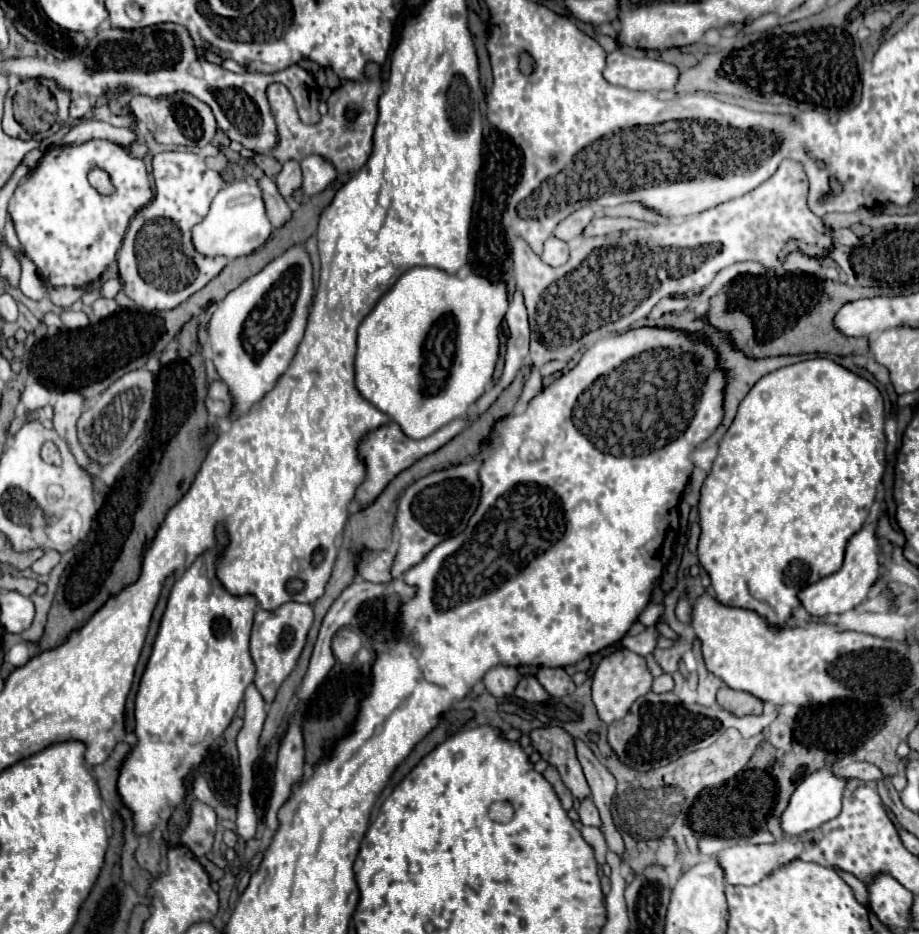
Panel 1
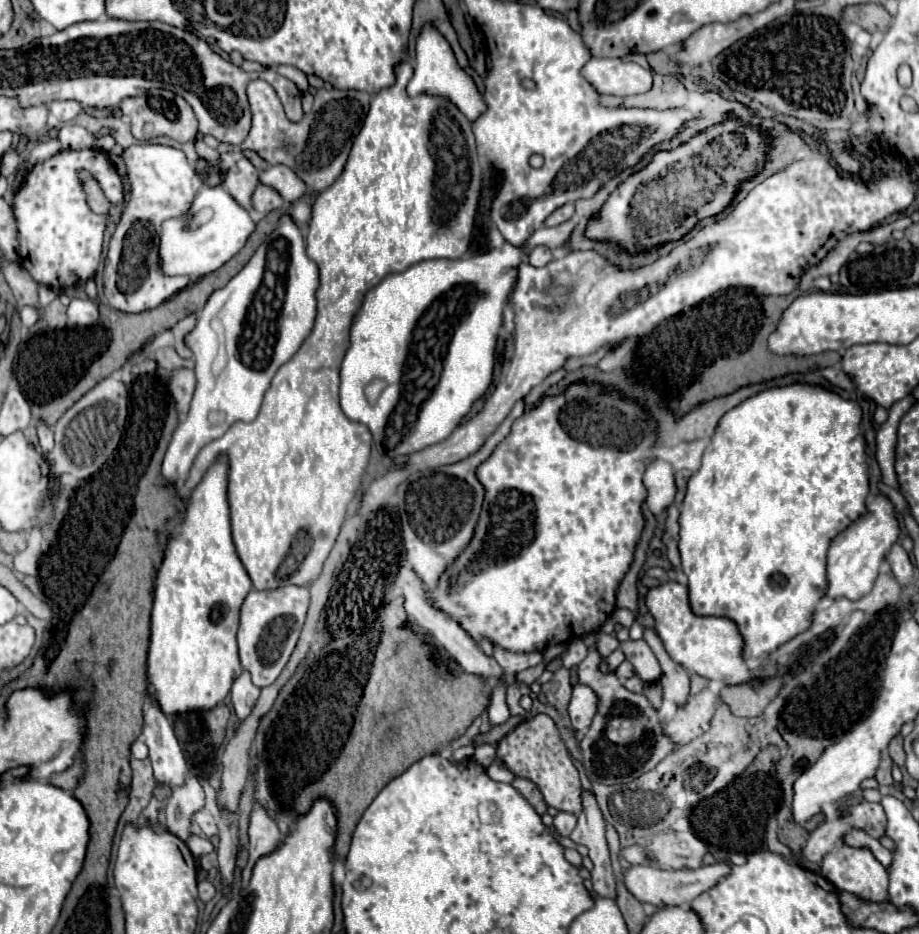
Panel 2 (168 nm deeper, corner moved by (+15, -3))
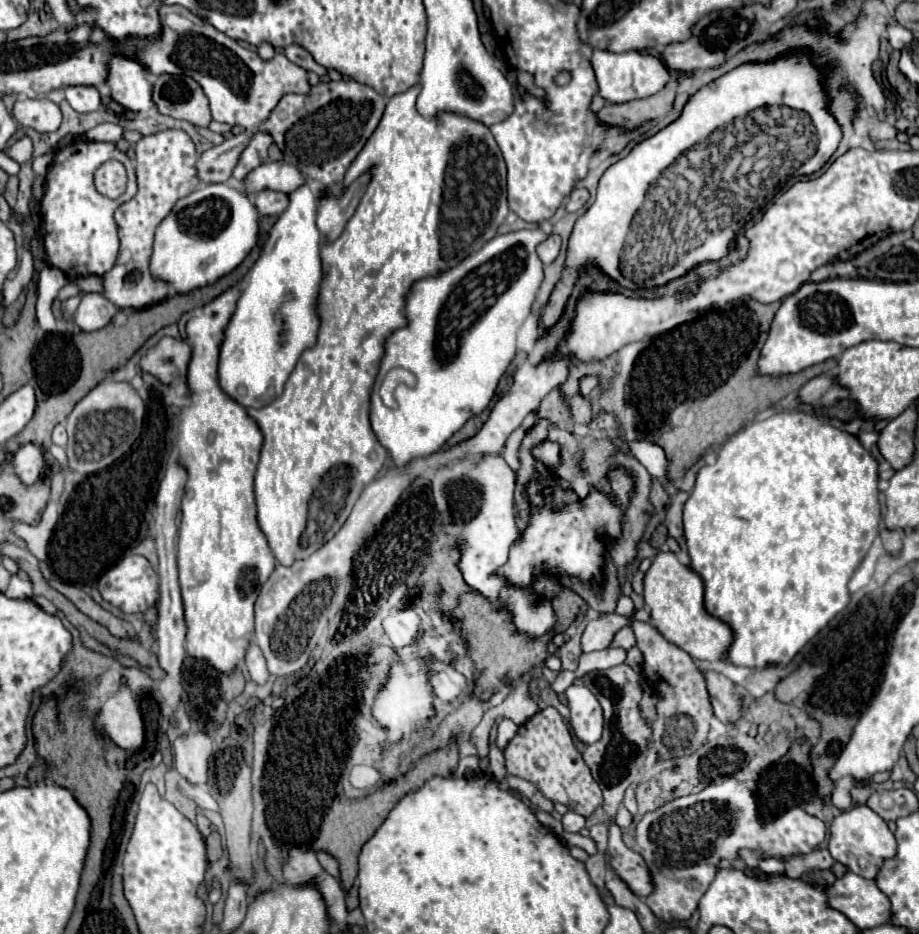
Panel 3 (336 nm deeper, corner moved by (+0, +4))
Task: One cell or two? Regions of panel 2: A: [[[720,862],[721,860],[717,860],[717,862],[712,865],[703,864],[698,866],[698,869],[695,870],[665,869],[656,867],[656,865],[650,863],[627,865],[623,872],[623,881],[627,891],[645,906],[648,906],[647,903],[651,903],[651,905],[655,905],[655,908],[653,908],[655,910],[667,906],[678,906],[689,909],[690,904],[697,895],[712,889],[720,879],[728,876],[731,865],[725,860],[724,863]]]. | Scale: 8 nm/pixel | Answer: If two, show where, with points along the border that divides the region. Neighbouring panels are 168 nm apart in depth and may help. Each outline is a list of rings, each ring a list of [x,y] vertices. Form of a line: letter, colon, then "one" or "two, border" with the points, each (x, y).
A: one

